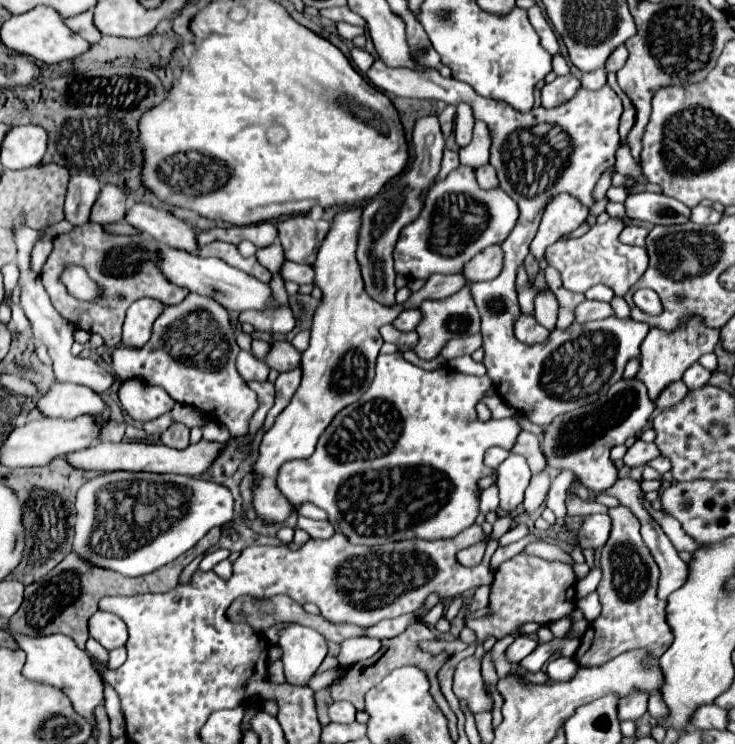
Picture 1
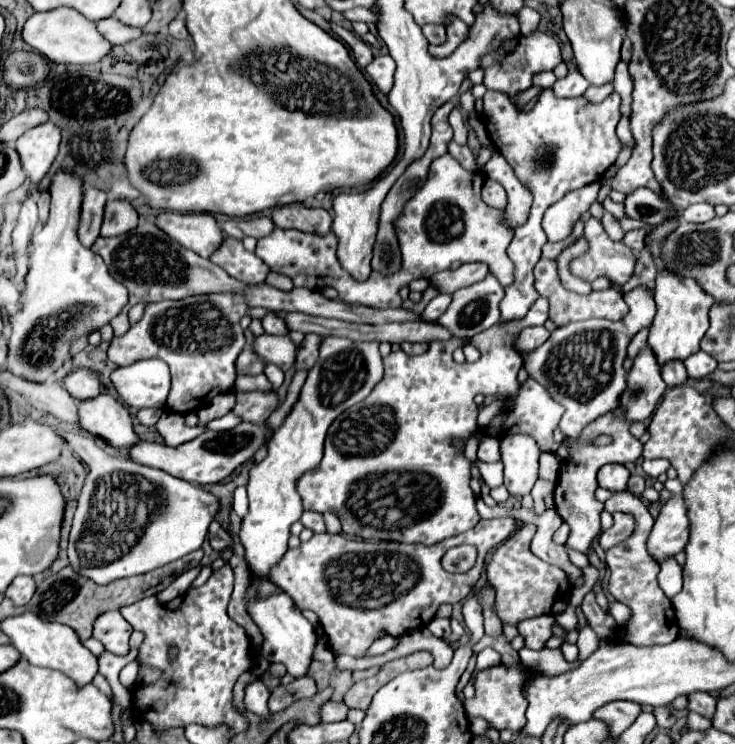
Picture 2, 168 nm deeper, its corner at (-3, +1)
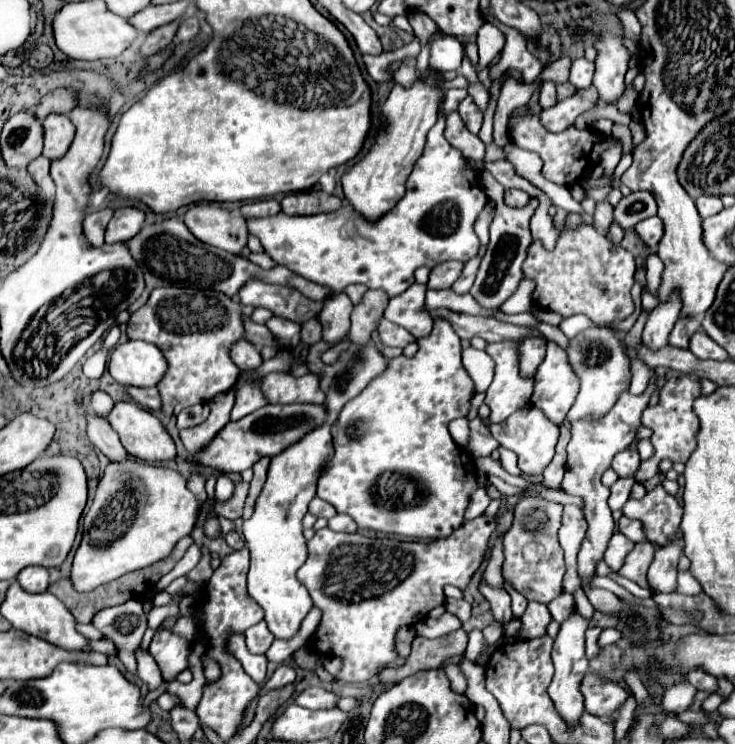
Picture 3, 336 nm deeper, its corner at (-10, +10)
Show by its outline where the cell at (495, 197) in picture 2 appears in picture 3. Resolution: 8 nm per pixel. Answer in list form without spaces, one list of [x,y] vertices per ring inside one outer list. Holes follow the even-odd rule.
[[[505,190],[505,204],[507,206],[525,206],[529,202],[529,194],[521,192],[521,190]]]

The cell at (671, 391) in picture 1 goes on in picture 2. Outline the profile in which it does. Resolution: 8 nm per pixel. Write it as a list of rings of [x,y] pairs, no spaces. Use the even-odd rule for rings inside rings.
[[[668,363],[668,367],[662,367],[662,379],[668,385],[668,389],[680,387],[688,381],[688,373],[684,363]]]

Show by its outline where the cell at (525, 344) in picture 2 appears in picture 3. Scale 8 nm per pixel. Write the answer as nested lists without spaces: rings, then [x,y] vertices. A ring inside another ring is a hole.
[[[527,338],[519,344],[519,370],[523,378],[533,378],[539,364],[545,360],[545,340],[543,338]]]

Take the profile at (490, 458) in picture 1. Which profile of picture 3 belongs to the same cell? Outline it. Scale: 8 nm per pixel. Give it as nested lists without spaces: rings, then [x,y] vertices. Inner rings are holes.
[[[473,418],[473,420],[469,422],[469,428],[471,428],[471,434],[469,434],[467,452],[469,452],[473,458],[489,456],[489,454],[499,446],[499,442],[495,442],[495,438],[491,436],[491,432],[481,424],[479,418]]]

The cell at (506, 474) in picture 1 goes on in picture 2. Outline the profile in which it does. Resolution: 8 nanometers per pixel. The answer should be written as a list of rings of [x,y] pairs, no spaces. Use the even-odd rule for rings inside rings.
[[[508,435],[500,439],[504,485],[514,497],[528,495],[536,483],[540,449],[528,435]]]

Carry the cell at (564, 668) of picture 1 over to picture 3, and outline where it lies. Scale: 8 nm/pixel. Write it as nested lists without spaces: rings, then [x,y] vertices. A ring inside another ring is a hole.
[[[563,592],[559,598],[551,600],[547,604],[547,608],[549,608],[549,614],[553,620],[563,622],[563,618],[567,618],[567,614],[571,614],[571,610],[573,610],[573,594]]]

